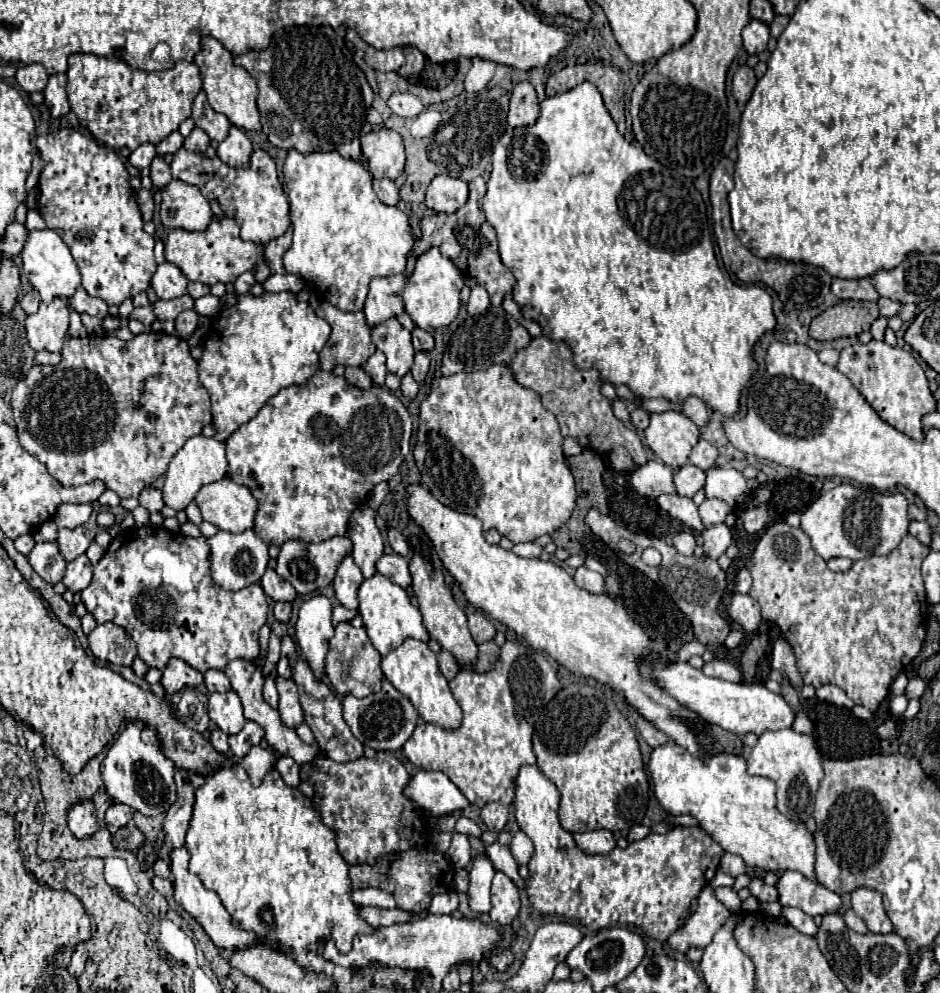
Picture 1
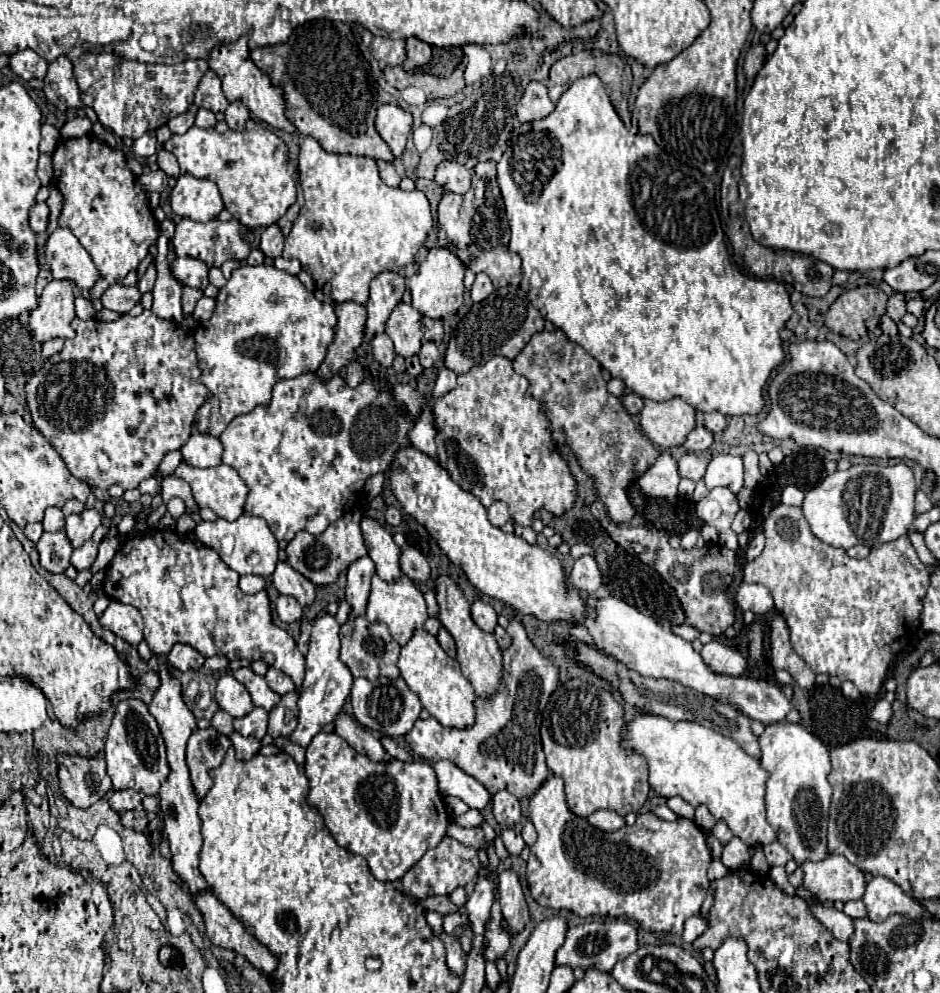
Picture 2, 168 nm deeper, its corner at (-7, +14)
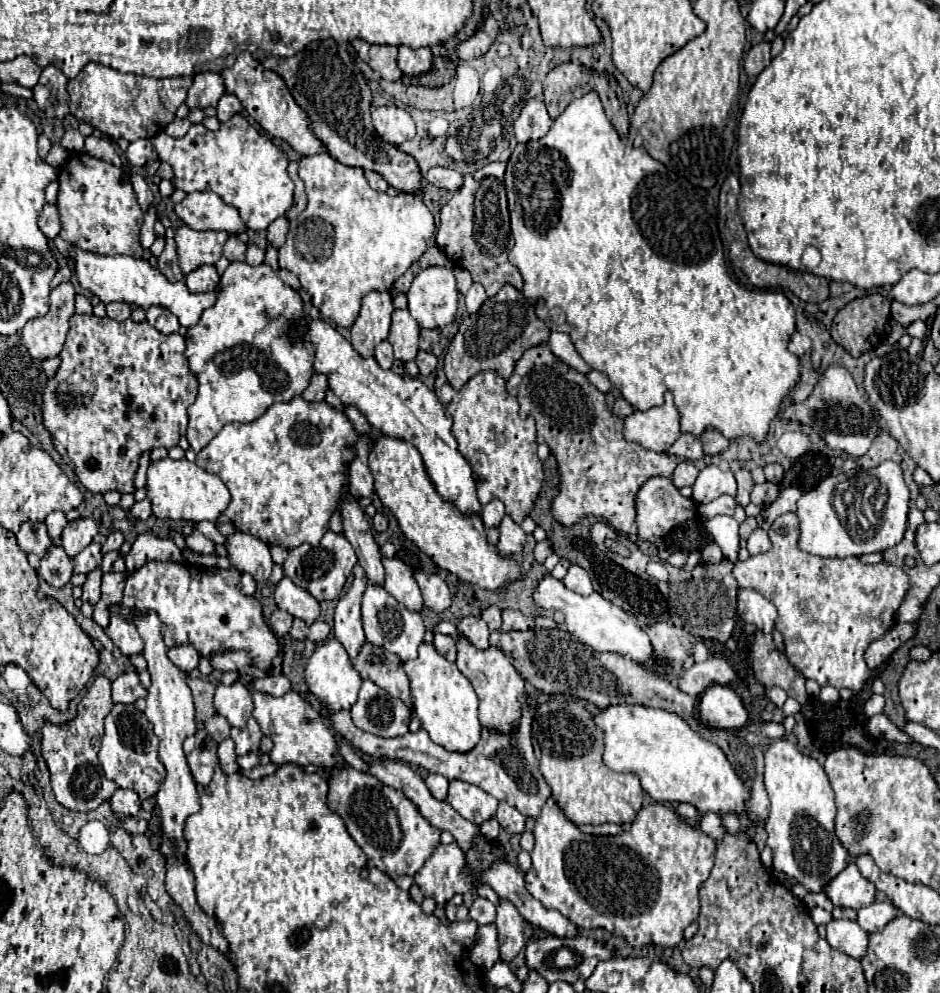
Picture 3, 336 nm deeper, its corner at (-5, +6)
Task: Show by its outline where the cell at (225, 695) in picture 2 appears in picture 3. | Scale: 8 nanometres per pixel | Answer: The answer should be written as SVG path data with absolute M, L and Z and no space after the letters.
M220 684L214 694L214 708L220 716L224 716L232 726L246 726L252 716L252 698L250 690L242 684L224 686Z

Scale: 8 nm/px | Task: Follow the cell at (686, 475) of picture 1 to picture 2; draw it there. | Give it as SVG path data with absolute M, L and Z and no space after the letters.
M686 452L680 460L678 460L678 472L682 478L690 478L690 480L702 480L704 472L706 472L708 460L704 454L696 454L696 452Z

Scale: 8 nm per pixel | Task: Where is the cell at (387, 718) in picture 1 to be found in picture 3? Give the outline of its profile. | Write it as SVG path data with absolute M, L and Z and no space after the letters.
M368 680L362 682L350 714L360 730L382 738L404 736L412 718L412 710L400 698L392 698L386 690Z

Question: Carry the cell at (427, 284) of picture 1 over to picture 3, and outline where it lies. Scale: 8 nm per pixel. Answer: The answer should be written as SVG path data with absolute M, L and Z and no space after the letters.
M428 266L414 276L406 296L408 310L420 328L444 328L456 318L458 308L454 268Z

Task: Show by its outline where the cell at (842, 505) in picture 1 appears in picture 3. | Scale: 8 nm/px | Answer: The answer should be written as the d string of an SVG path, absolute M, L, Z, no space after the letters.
M882 462L872 470L854 468L838 476L828 476L814 490L802 494L798 500L798 520L800 520L800 548L816 556L862 556L870 552L884 552L896 546L906 532L910 510L910 490L904 482L902 468L896 462Z

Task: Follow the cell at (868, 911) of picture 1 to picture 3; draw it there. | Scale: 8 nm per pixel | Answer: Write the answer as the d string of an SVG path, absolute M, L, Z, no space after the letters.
M874 900L872 904L864 906L858 910L858 918L856 922L868 932L880 932L884 930L884 926L894 920L896 916L900 914L900 910L892 904L892 902L880 902L880 900Z

